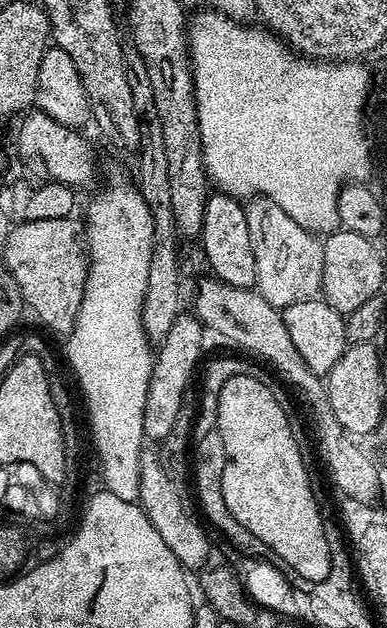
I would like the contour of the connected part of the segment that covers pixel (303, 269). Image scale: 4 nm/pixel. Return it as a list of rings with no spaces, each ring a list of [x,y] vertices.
[[[254,197],[245,207],[251,249],[255,253],[255,287],[271,306],[284,309],[295,301],[316,299],[323,281],[323,243],[313,232],[291,221],[279,205],[268,197]]]

